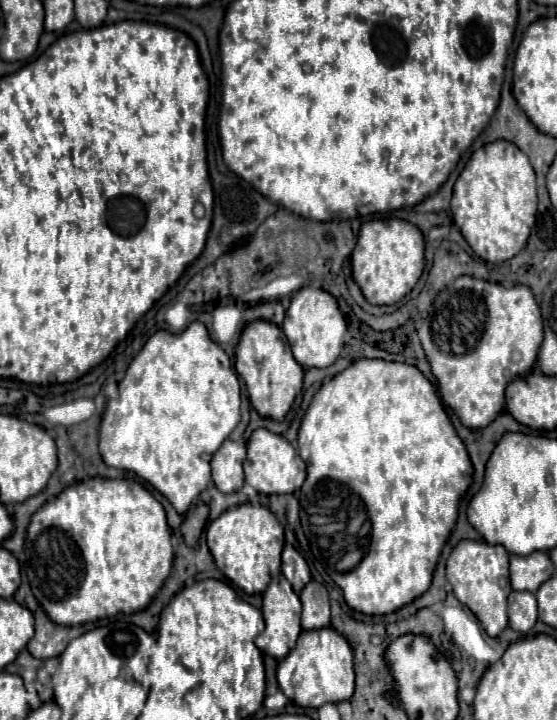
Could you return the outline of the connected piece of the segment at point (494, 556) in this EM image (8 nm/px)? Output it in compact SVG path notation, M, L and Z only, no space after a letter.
M461 539L447 559L447 581L451 583L455 597L477 615L487 635L497 637L507 627L507 597L511 593L511 579L509 553L503 545Z

